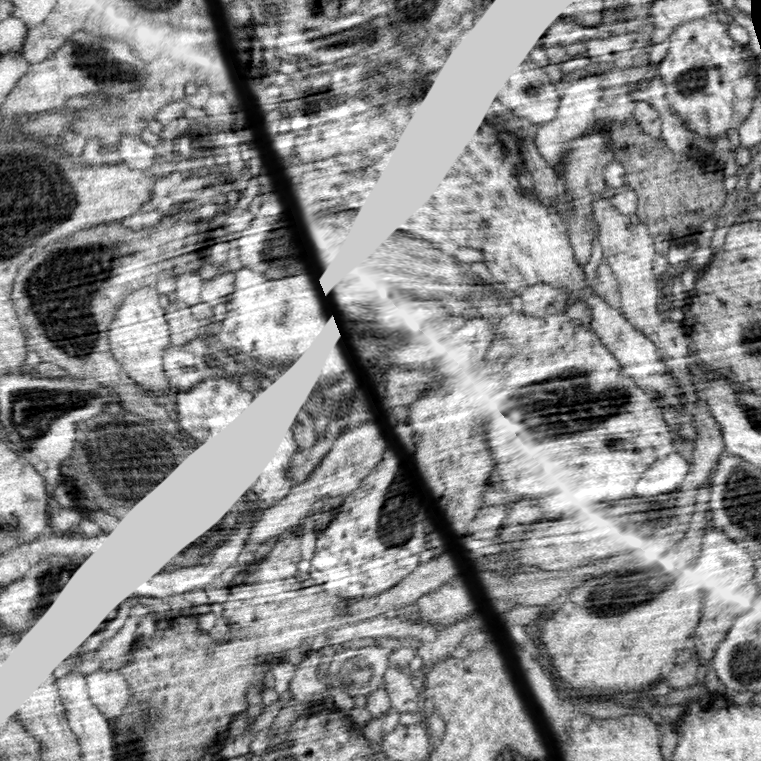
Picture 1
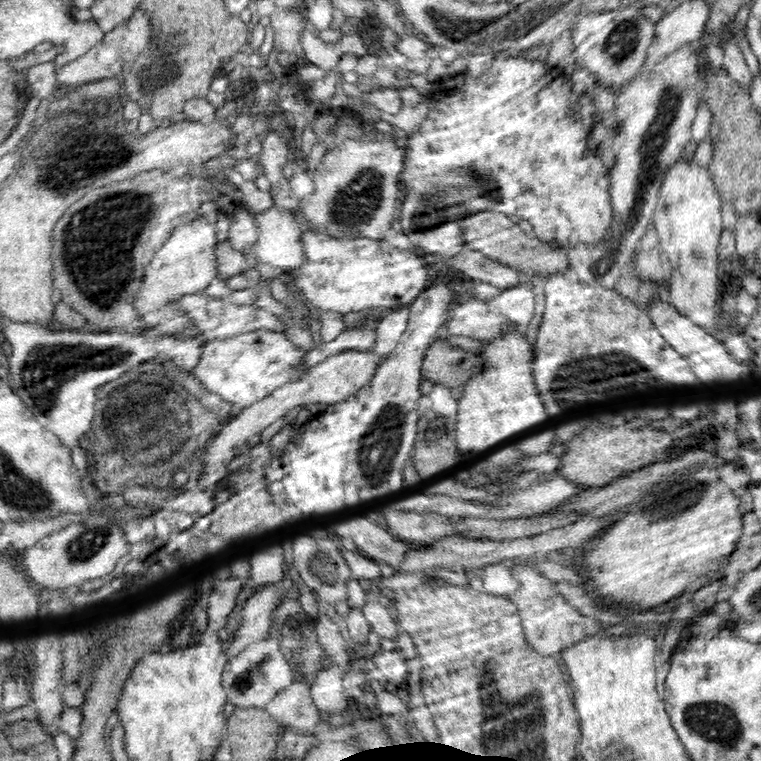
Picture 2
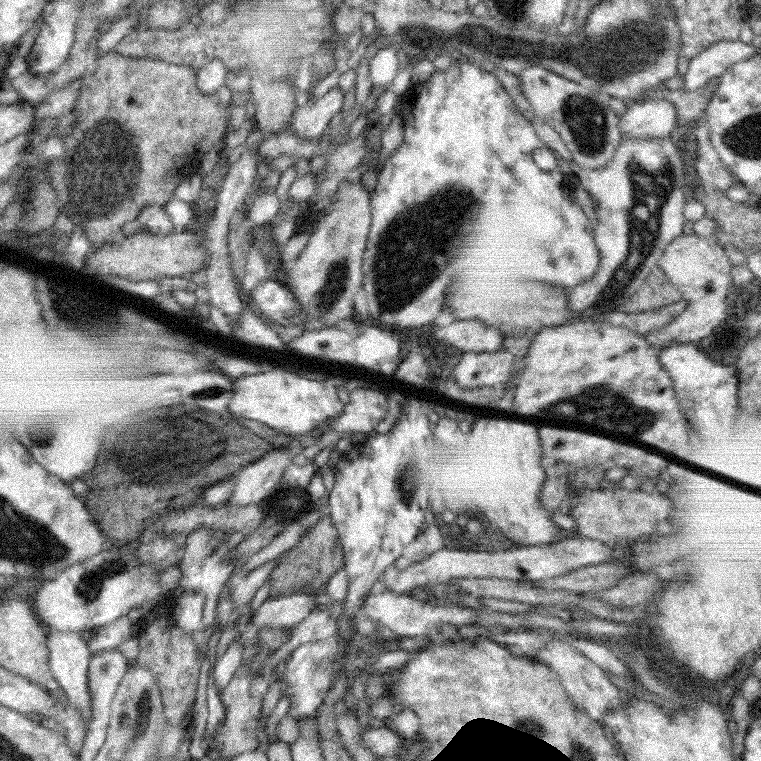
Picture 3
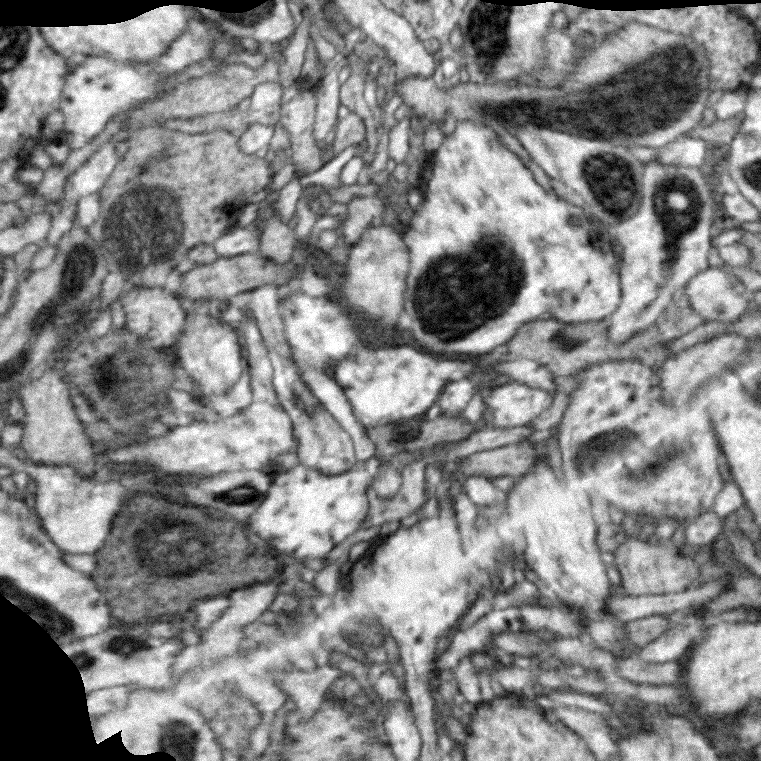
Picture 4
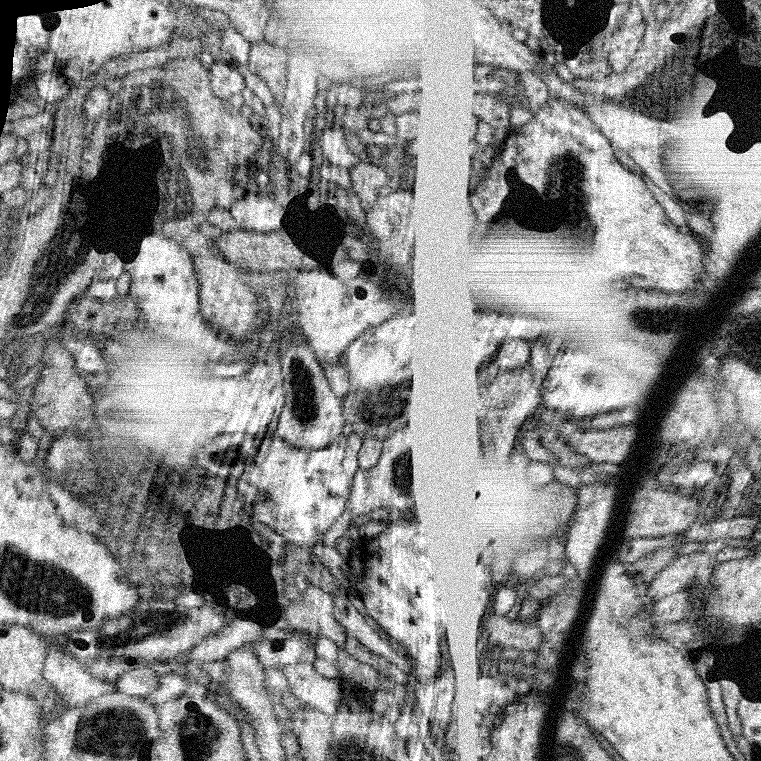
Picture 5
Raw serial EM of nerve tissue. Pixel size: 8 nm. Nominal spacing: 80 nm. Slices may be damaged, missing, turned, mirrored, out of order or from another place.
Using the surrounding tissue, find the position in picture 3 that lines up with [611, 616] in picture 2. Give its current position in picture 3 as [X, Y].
[671, 700]

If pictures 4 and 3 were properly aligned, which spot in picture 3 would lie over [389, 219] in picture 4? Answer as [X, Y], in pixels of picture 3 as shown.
[358, 164]

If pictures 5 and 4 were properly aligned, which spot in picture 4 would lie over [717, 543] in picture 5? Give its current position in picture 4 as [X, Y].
[717, 601]

